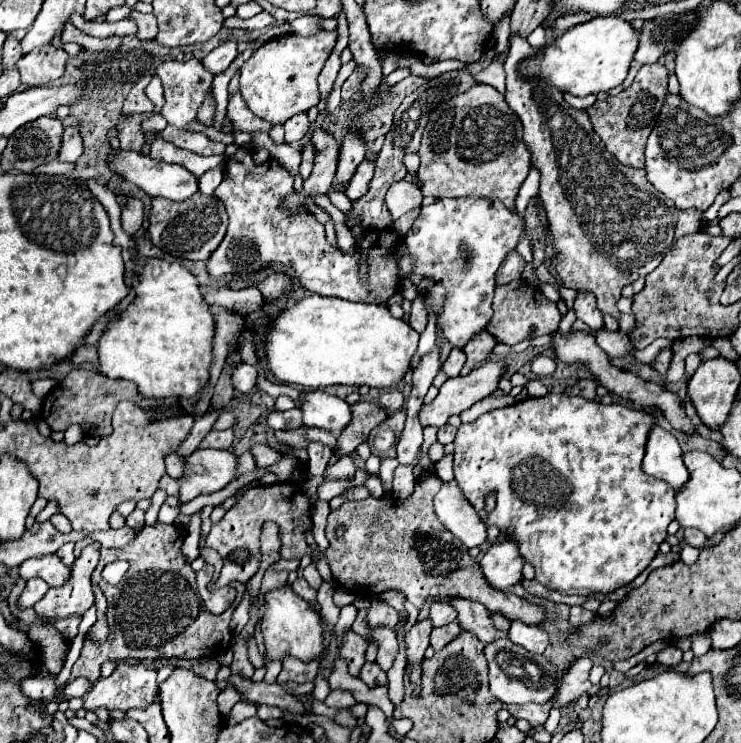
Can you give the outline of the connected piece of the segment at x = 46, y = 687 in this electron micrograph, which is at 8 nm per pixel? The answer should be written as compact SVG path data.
M34 676L28 680L22 680L22 692L30 698L40 698L48 702L48 712L58 710L58 688L56 688L56 676Z

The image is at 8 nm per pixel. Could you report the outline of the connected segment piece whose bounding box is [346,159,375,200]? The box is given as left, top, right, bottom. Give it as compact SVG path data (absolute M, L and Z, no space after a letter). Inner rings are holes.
M366 159L358 166L354 178L350 180L350 184L348 184L348 188L346 188L346 196L348 196L350 200L358 200L358 198L362 198L362 196L368 192L374 170L375 163Z

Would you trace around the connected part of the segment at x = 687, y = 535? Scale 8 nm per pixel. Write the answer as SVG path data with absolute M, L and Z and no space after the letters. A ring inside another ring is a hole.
M686 528L686 530L684 530L684 540L686 540L686 544L690 544L690 546L702 548L704 542L706 542L706 534L700 532L700 530L696 530L696 528Z

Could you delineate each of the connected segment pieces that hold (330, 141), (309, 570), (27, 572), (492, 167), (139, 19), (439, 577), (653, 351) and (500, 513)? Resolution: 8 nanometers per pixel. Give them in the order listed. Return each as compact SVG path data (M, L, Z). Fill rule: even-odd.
M322 128L314 130L312 146L314 146L314 168L310 178L304 182L304 190L308 196L320 192L326 194L330 190L340 154L340 142L336 142L336 138L332 134L326 134Z
M312 562L310 566L306 566L306 568L304 568L303 577L306 578L306 582L308 582L312 588L318 588L318 586L320 586L320 582L322 582L322 578L320 578L320 574L318 574L318 570L316 570L314 562Z
M56 554L30 558L24 564L20 564L20 576L24 580L40 576L52 588L58 588L58 586L66 584L70 580L70 574L72 574L72 566L64 566L62 560Z
M476 84L438 104L428 116L418 154L422 158L418 170L418 178L424 182L422 194L434 198L486 196L498 198L506 208L514 210L514 198L530 172L528 148L522 142L522 122L504 96L488 84Z
M132 12L132 16L138 24L138 38L140 40L152 40L158 34L158 26L156 26L156 16L152 14L140 14L140 12Z
M430 474L416 482L414 494L406 500L394 500L394 498L384 500L384 498L368 496L366 500L346 502L342 508L334 510L328 516L326 538L328 538L330 546L326 548L326 554L324 554L326 562L330 564L334 580L338 580L338 584L342 588L354 592L360 598L368 598L368 594L380 596L386 590L400 590L406 594L408 602L412 602L416 608L422 608L422 604L428 596L460 596L460 598L468 598L468 600L476 600L476 602L484 604L490 612L502 612L510 620L518 618L528 624L536 624L536 626L544 628L546 612L540 606L528 602L526 598L492 588L486 582L478 560L472 558L468 554L468 548L460 540L456 540L456 536L452 536L452 532L448 532L442 526L442 522L436 518L432 500L434 500L434 494L440 490L440 486L442 486L442 480L436 474ZM338 526L344 526L342 536L336 536Z
M658 338L658 340L654 340L648 348L636 350L636 352L634 352L634 358L640 360L642 364L650 364L650 362L656 358L656 354L658 354L664 346L670 346L670 344L672 344L672 340L668 340L668 338Z
M546 394L542 398L528 398L524 402L516 402L512 406L492 410L482 414L478 420L470 424L462 424L458 428L454 446L454 474L456 482L462 488L468 502L476 508L480 518L490 526L496 524L500 530L504 530L508 536L514 536L520 544L520 552L526 562L530 562L536 568L536 580L544 584L546 588L566 592L566 590L592 590L594 592L614 592L626 584L630 584L636 576L640 576L646 566L654 560L658 554L658 546L666 540L666 528L674 520L676 500L674 500L674 488L668 486L664 480L658 480L654 476L648 476L642 472L642 456L644 456L644 444L648 440L650 428L656 424L656 420L650 414L626 408L622 404L600 404L594 400L586 400L582 396L568 396L568 394ZM496 492L496 508L492 512L484 510L484 498Z

